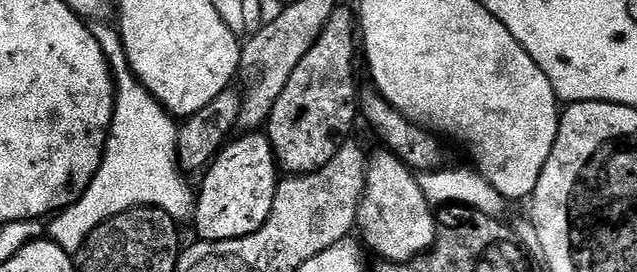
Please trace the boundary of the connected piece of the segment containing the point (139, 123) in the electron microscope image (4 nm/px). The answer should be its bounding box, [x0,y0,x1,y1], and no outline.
[48,20,195,256]

